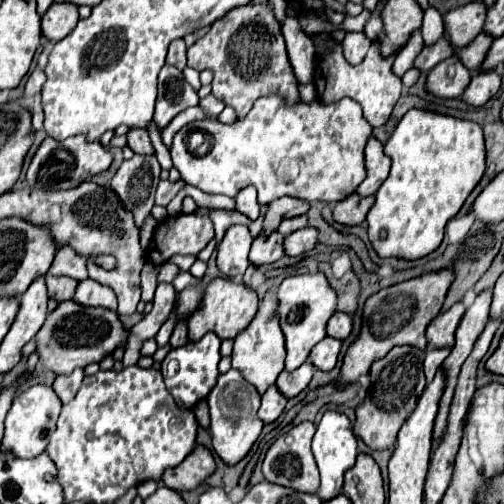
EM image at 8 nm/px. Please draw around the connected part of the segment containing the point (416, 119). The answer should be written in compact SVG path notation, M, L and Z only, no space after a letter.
M409 110L397 124L393 136L385 144L385 154L391 158L391 172L375 194L375 204L367 214L367 234L379 258L419 260L443 242L445 224L461 210L467 196L479 184L485 172L485 142L479 124L441 116L425 110Z

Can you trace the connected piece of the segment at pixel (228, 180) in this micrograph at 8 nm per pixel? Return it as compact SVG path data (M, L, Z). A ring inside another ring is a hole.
M269 94L253 104L247 118L237 118L233 124L209 118L181 128L173 138L171 158L173 166L181 174L181 180L207 194L225 194L235 198L245 186L253 184L261 206L281 196L293 196L305 202L321 200L325 204L337 204L345 200L345 196L351 196L365 178L363 150L371 130L373 128L363 118L361 106L351 98L343 98L333 104L323 104L321 100L305 104L299 100L289 106L279 94Z

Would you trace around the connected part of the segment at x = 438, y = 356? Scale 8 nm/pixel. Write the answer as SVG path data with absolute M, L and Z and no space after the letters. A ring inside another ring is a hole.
M433 348L433 350L427 350L427 358L425 358L425 376L427 376L427 382L433 380L437 368L443 364L443 360L449 356L449 348Z

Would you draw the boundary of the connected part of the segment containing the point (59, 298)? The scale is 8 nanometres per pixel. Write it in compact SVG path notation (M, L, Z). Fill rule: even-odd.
M45 276L45 284L47 284L47 294L51 300L55 302L63 302L63 300L71 300L77 288L77 282L67 278L67 276Z

